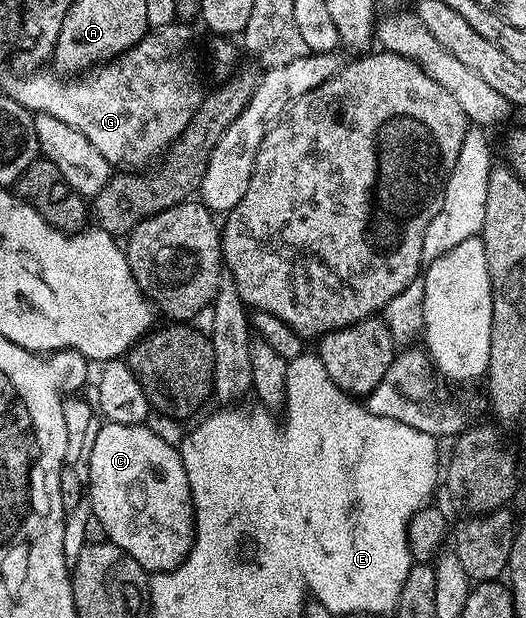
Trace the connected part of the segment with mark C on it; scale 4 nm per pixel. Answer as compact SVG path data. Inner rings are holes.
M108 421L94 430L85 457L85 491L89 496L95 518L105 527L107 540L121 547L141 567L151 573L168 573L176 569L189 555L195 542L195 508L191 506L189 479L185 475L179 450L146 424L126 425Z

